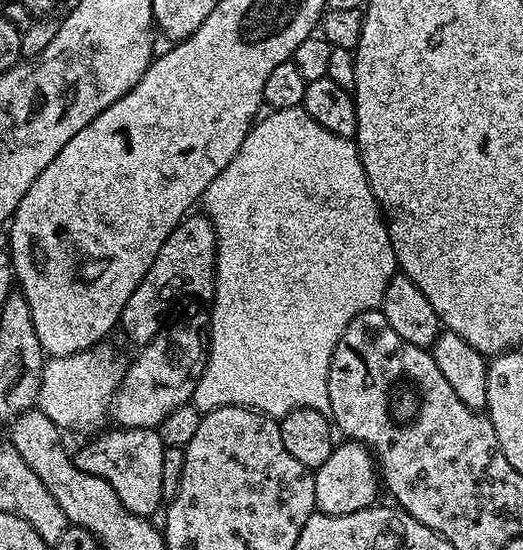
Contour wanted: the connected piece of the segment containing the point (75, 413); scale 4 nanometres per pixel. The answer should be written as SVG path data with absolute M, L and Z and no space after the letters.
M107 343L73 355L52 357L43 367L37 407L46 417L53 419L60 431L72 429L75 433L87 433L97 428L103 420L108 420L111 401L123 381L124 372L124 362L115 358Z

